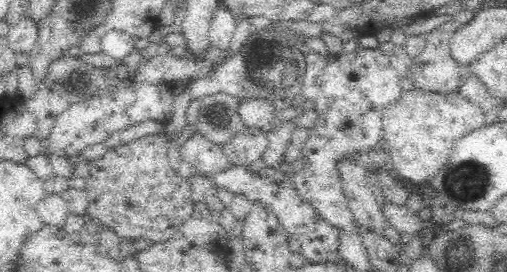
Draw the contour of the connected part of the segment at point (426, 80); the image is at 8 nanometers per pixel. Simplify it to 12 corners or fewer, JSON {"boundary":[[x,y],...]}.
{"boundary":[[453,20],[424,35],[401,62],[415,89],[449,93],[473,75],[451,58]]}

